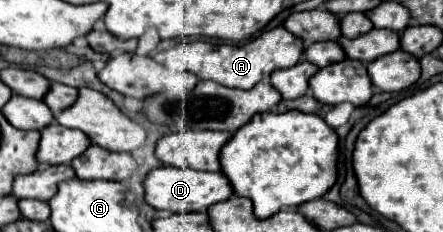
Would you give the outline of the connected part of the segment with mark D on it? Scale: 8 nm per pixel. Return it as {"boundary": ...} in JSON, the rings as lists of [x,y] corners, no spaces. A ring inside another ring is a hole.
{"boundary":[[[159,167],[151,171],[143,183],[145,199],[155,209],[169,209],[173,213],[189,213],[189,211],[207,211],[211,205],[227,201],[233,195],[233,185],[223,173],[209,171],[193,171],[181,167]]]}

